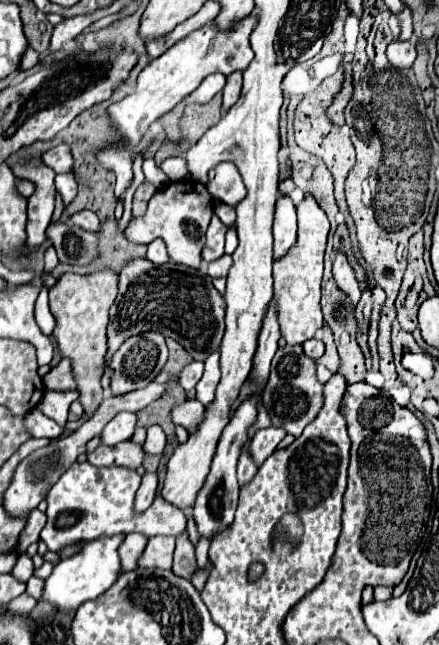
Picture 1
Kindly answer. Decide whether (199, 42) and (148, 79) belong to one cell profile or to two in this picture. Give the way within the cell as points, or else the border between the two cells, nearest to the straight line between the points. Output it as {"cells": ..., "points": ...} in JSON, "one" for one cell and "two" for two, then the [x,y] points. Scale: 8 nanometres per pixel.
{"cells":"one","points":[[174,61]]}

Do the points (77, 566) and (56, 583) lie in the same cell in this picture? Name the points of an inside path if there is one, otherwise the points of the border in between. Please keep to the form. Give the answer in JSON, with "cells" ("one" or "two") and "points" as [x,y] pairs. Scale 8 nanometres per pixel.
{"cells":"one","points":[[65,571]]}

